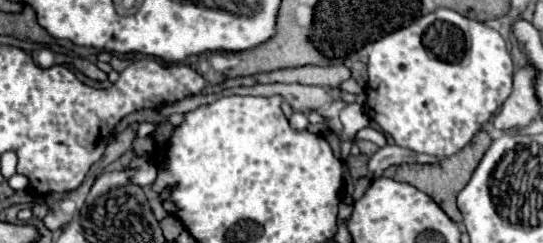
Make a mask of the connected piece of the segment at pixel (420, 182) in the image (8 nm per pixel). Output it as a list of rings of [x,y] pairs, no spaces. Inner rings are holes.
[[[481,130],[477,132],[477,136],[473,138],[473,142],[469,142],[461,152],[437,162],[437,164],[401,164],[395,172],[395,180],[399,182],[407,182],[407,184],[413,184],[415,188],[419,188],[421,192],[425,192],[427,196],[431,196],[439,206],[441,210],[453,220],[453,222],[461,222],[461,212],[457,210],[457,204],[455,204],[455,196],[457,192],[461,192],[461,188],[465,188],[465,184],[469,182],[469,176],[473,174],[473,168],[477,168],[477,164],[481,162],[481,156],[485,154],[485,150],[489,148],[491,144],[491,136]]]

